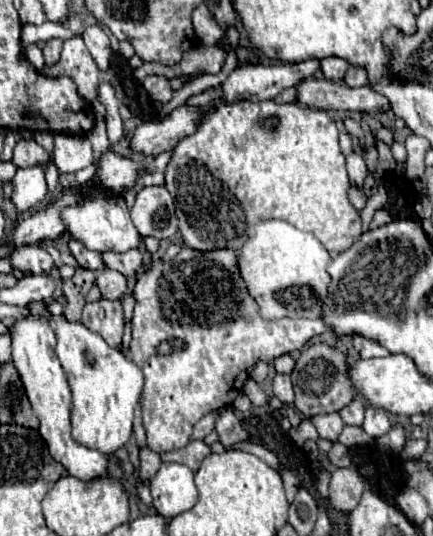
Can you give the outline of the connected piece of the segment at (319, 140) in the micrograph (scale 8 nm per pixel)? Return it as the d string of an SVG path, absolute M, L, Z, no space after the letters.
M208 88L196 96L190 96L186 100L188 106L194 106L196 110L202 112L202 122L198 124L198 130L194 134L190 134L190 138L182 138L182 142L178 142L178 146L172 152L172 160L166 168L166 188L174 198L176 204L176 214L178 214L178 228L182 234L182 240L186 246L194 248L194 250L216 250L216 248L230 248L240 252L240 248L244 246L242 242L248 238L250 228L260 222L260 220L270 220L270 218L278 218L278 220L286 220L292 226L296 226L298 230L306 230L312 232L330 252L344 252L348 250L362 234L362 222L360 222L360 214L358 210L348 202L348 188L352 186L346 174L346 160L340 152L338 146L338 128L336 122L328 116L328 112L324 110L316 110L316 108L308 108L308 106L298 106L296 102L292 104L276 104L274 100L262 100L262 102L248 102L248 100L240 100L240 102L226 102L222 88Z

